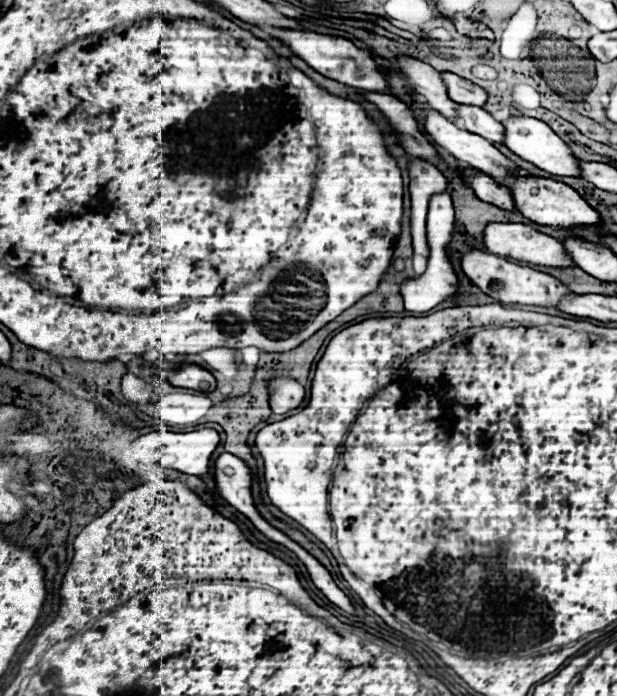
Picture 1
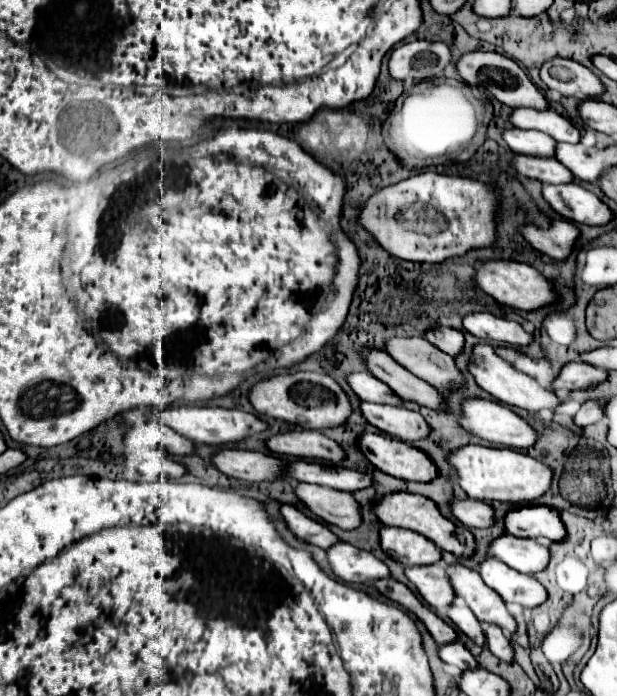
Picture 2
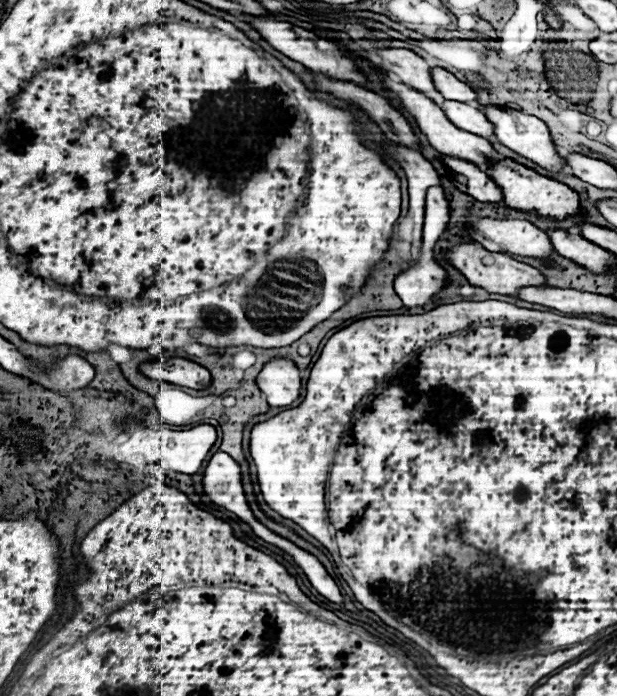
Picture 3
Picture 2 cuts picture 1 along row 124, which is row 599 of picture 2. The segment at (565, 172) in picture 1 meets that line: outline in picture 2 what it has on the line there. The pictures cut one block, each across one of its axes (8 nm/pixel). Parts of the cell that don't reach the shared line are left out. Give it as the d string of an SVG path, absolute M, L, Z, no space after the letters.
M490 558L490 560L482 562L480 576L486 582L486 586L496 590L508 604L536 608L548 600L546 588L534 576L520 574L518 570L506 566L500 560Z

